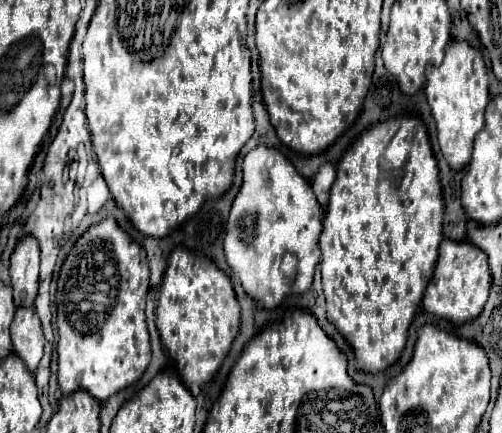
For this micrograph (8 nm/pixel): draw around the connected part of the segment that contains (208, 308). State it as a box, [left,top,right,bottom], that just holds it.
[155,249,239,387]

